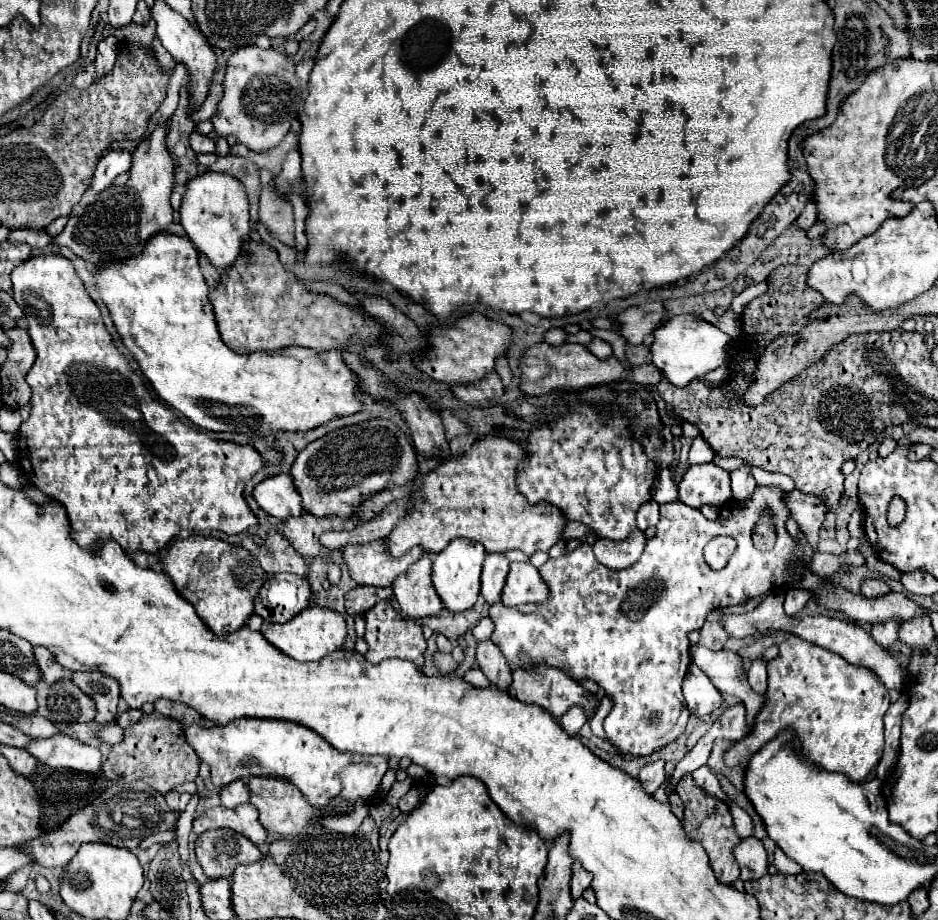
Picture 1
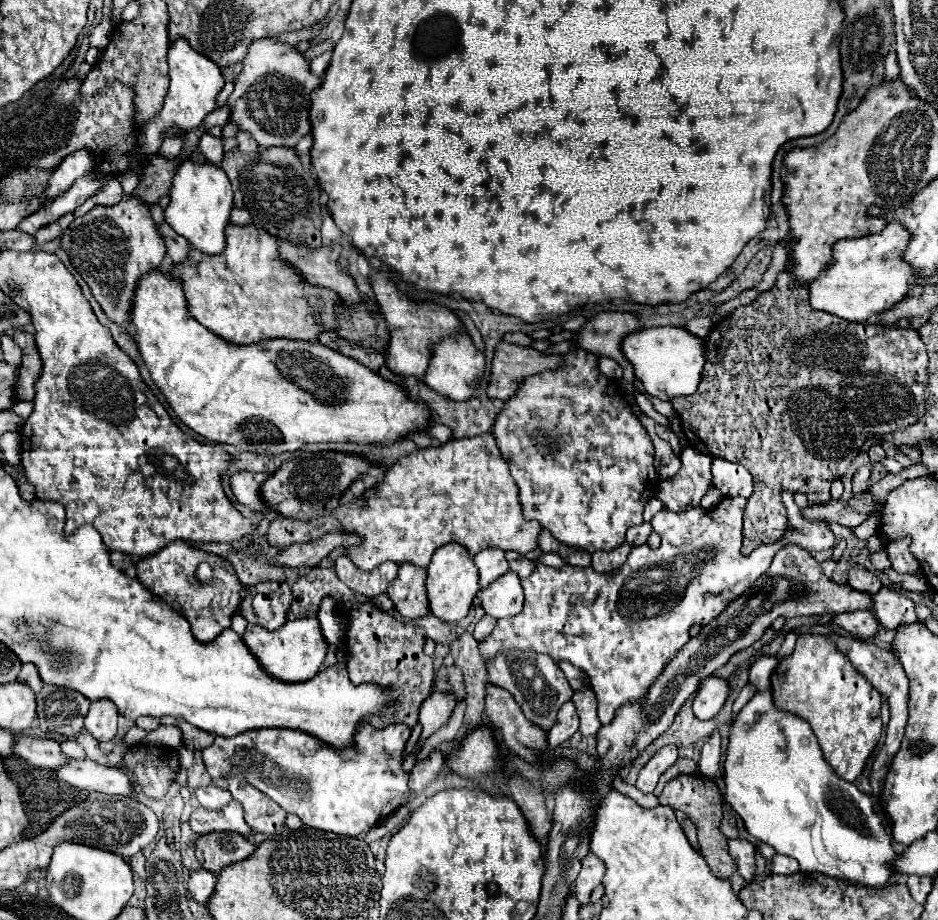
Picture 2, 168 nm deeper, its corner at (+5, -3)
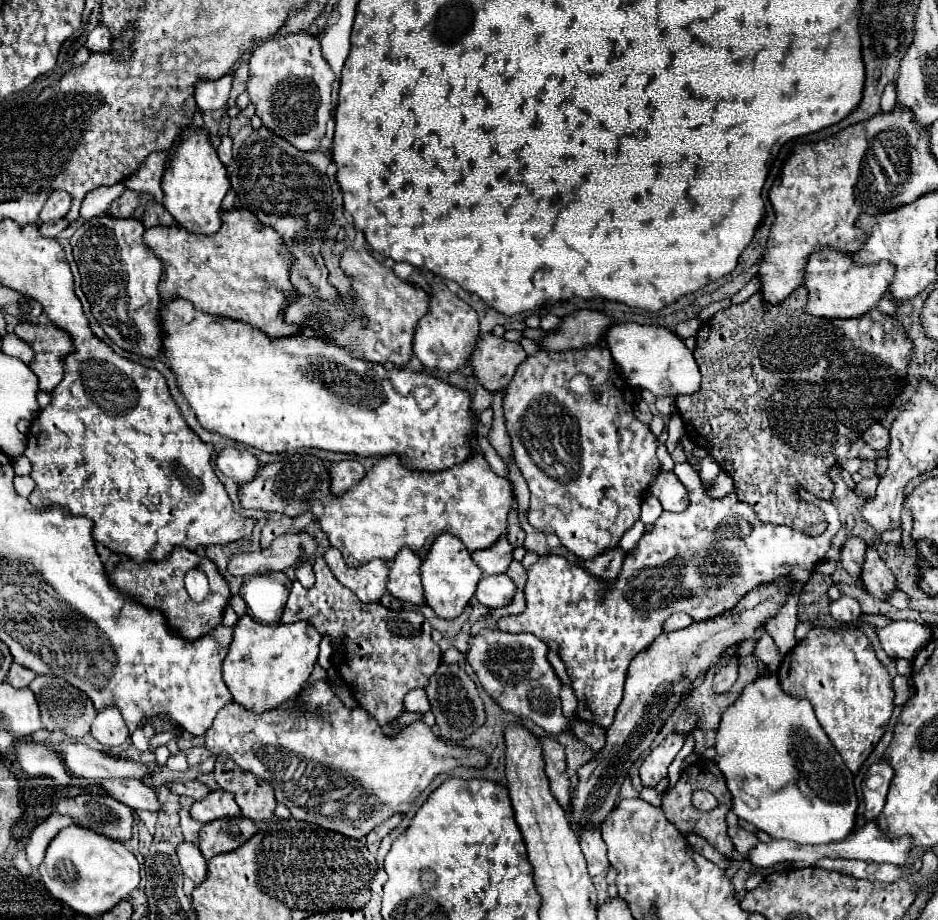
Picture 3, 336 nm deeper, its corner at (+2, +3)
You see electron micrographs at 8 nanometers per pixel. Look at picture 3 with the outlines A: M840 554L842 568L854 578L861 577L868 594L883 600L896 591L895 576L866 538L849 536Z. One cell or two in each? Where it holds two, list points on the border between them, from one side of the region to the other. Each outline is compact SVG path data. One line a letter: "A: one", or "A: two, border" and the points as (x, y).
A: two, border (868, 543), (864, 550), (863, 563), (860, 567), (861, 576)

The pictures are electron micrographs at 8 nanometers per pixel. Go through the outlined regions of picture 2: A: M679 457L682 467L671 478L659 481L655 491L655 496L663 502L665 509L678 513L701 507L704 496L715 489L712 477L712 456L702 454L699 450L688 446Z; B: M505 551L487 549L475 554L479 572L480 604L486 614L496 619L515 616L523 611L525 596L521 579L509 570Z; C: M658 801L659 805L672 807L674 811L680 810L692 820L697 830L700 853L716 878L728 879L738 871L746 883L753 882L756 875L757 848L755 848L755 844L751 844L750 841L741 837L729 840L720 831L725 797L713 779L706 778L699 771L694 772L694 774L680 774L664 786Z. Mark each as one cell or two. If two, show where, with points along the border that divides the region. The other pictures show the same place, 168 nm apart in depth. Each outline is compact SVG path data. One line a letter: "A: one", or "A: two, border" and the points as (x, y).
A: one
B: two, border (508, 571), (494, 579), (481, 589)
C: two, border (729, 840), (727, 847), (737, 870)

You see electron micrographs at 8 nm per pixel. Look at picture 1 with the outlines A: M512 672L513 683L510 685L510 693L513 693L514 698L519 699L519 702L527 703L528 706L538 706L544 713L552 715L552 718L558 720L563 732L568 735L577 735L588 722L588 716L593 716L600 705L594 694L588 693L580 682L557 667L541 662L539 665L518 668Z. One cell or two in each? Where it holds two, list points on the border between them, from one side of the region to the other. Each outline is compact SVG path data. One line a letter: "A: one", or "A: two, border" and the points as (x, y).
A: two, border (587, 716), (582, 707), (575, 703), (558, 720)

